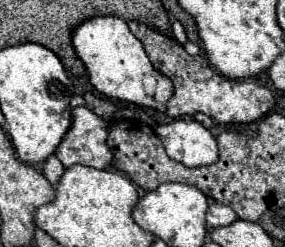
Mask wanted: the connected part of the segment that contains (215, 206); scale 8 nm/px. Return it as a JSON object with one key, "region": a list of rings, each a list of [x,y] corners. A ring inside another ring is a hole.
{"region":[[[211,202],[209,210],[207,210],[207,226],[209,226],[209,230],[219,228],[219,226],[227,226],[227,224],[231,224],[235,220],[237,220],[237,214],[229,206],[219,204],[219,202]]]}

